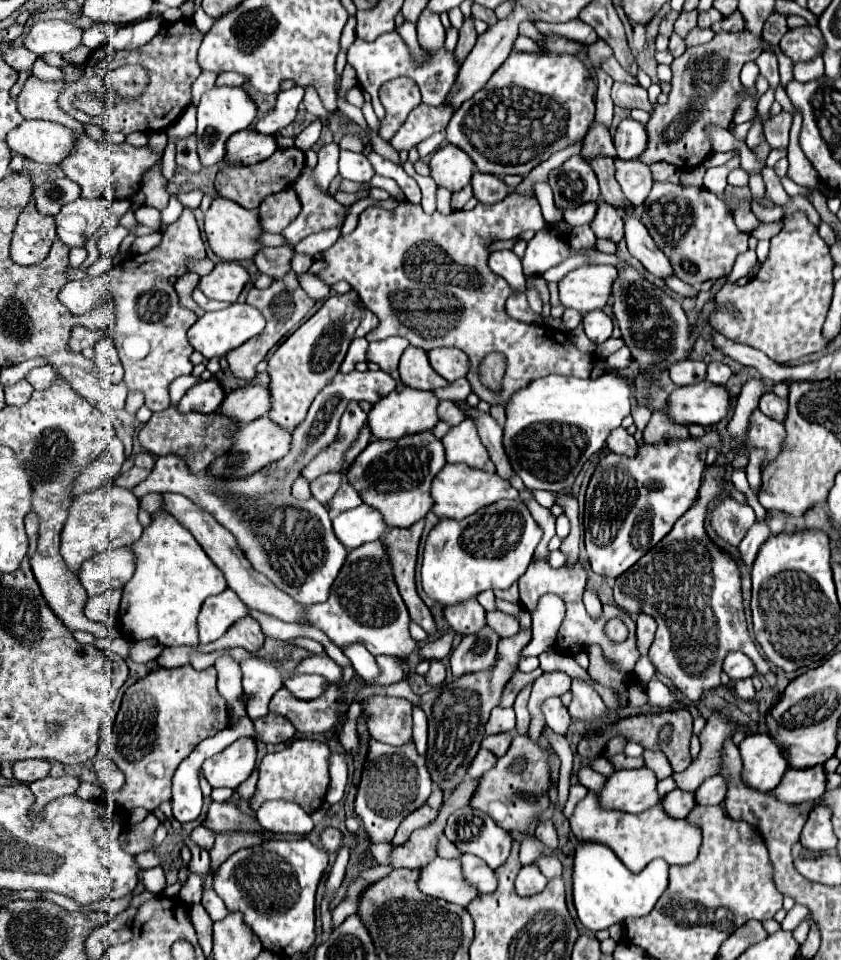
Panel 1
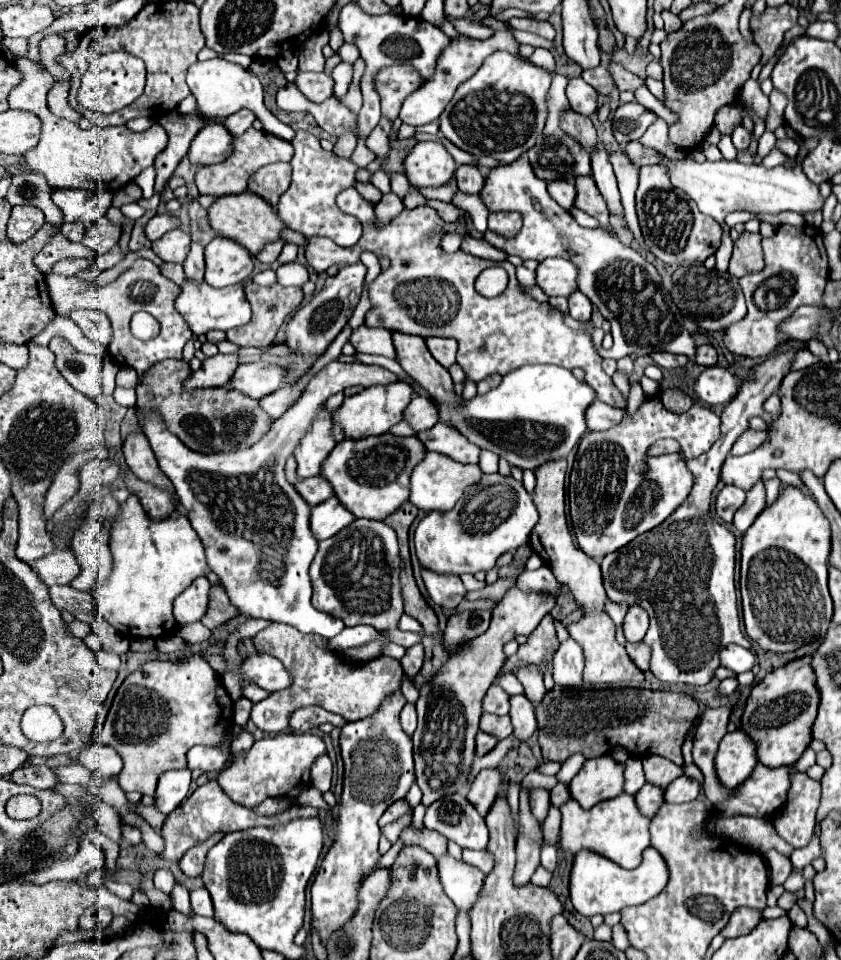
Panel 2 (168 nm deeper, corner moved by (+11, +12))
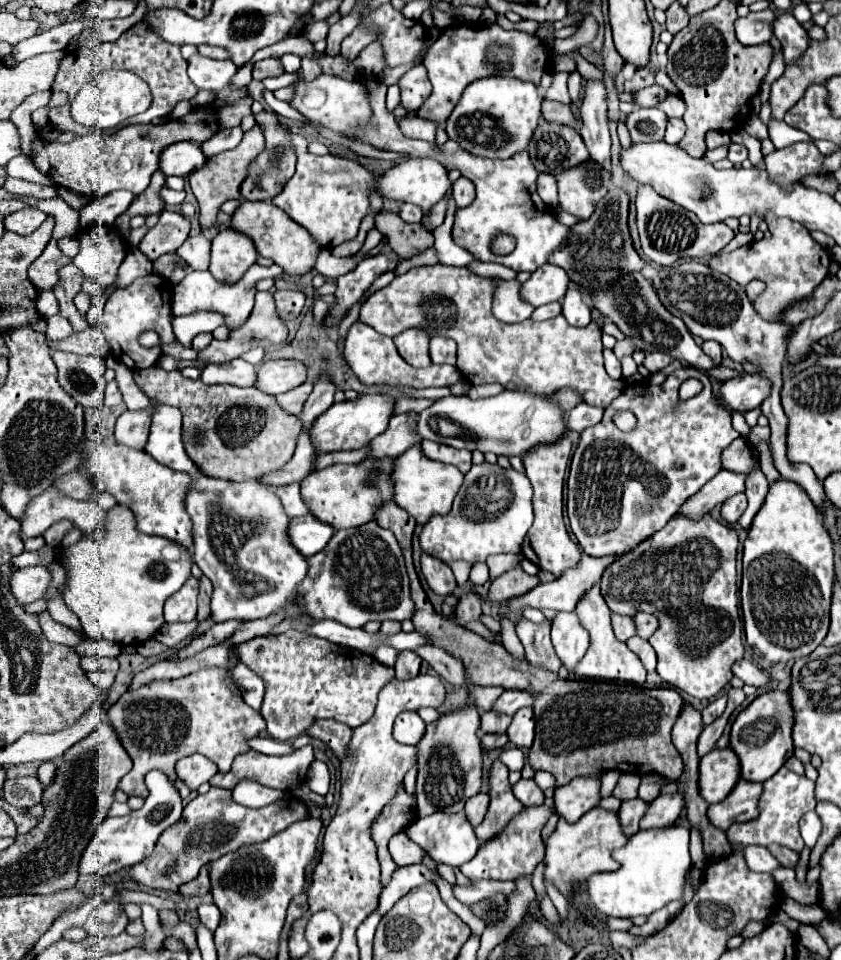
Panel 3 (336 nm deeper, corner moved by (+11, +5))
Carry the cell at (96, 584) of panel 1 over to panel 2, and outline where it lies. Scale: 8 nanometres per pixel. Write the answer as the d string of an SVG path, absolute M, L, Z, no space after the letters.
M71 548L53 550L51 554L33 562L31 568L47 586L69 584L79 574L79 562L75 560L75 552Z

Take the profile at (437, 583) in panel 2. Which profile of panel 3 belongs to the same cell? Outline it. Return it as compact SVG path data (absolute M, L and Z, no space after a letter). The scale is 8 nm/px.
M421 555L421 573L437 595L451 595L457 587L451 567L439 563L439 559L431 559L431 555Z

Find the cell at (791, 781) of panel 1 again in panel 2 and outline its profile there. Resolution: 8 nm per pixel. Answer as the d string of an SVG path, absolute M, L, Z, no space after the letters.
M757 764L745 784L735 788L735 794L727 802L715 806L715 810L719 810L721 816L749 814L771 818L787 802L789 772L791 768L787 766L767 768Z

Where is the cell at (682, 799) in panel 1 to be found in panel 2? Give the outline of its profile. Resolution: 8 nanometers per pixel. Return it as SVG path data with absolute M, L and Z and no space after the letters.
M645 784L635 794L635 800L637 800L637 806L639 806L641 814L655 816L655 812L665 804L665 800L663 800L663 788L659 788L655 784Z

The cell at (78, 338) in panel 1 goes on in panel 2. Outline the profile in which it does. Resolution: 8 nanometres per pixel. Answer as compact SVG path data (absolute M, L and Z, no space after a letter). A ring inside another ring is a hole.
M137 258L131 268L127 268L113 282L109 282L107 286L101 286L101 288L93 288L91 282L83 282L77 276L59 276L59 274L47 276L47 288L49 288L53 308L59 316L69 318L69 312L81 310L81 308L99 310L99 312L107 314L111 320L111 326L113 326L113 340L109 346L109 354L121 366L135 368L139 376L143 376L159 360L165 360L165 358L179 360L185 342L193 336L193 332L187 328L185 320L181 318L181 314L175 308L175 300L177 300L181 288L175 282L167 280L161 274L159 266L155 266L153 262L149 262L145 258ZM139 310L149 312L161 324L161 332L157 338L143 342L131 334L129 322L131 322L131 316Z

